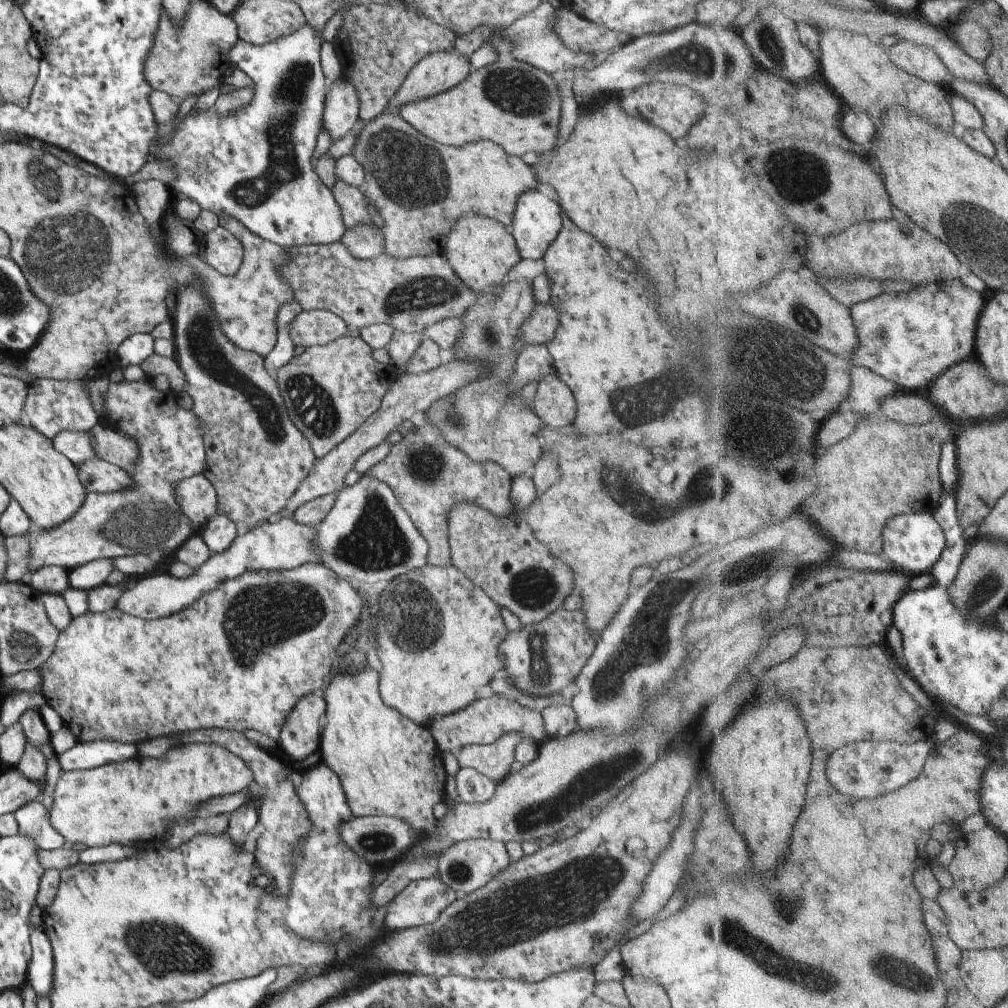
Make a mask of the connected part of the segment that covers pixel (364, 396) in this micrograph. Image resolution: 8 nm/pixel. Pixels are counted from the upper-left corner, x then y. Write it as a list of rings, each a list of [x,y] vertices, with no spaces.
[[[346,334],[330,344],[311,346],[277,372],[276,384],[282,394],[286,410],[294,426],[310,441],[317,458],[326,456],[343,440],[362,426],[380,407],[397,375],[391,364],[384,365],[372,356],[372,348],[361,337]]]

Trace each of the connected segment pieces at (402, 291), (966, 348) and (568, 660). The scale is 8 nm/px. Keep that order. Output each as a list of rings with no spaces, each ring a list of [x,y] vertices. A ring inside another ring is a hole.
[[[340,240],[330,244],[288,246],[290,264],[280,270],[280,278],[294,292],[302,310],[326,310],[338,316],[348,330],[387,324],[405,333],[422,333],[440,320],[461,318],[462,314],[486,296],[472,292],[452,270],[444,253],[430,256],[394,258],[386,252],[370,260],[354,258]],[[320,272],[382,272],[384,276],[320,276]]]
[[[958,277],[942,282],[917,283],[912,292],[886,291],[875,299],[852,307],[852,316],[860,330],[860,346],[850,361],[885,376],[904,390],[916,392],[923,388],[930,389],[932,380],[936,380],[946,368],[974,354],[976,328],[986,305],[984,296],[966,286]]]
[[[558,608],[542,622],[523,625],[518,632],[510,631],[498,646],[498,654],[504,658],[504,670],[510,673],[512,684],[522,693],[549,696],[560,694],[576,681],[596,645],[597,640],[588,632],[582,610]]]

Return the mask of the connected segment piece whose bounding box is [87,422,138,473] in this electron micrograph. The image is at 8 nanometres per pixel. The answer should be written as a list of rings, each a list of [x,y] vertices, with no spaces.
[[[97,422],[87,431],[90,432],[92,448],[98,459],[119,466],[127,473],[131,465],[138,462],[138,442],[130,440],[130,436],[122,436],[122,432],[116,432],[103,422]]]

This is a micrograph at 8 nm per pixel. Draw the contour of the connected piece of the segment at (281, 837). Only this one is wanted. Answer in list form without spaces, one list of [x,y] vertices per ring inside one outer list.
[[[200,728],[198,732],[180,732],[176,735],[178,740],[184,743],[204,743],[217,744],[230,749],[246,761],[248,768],[254,774],[255,786],[260,787],[264,792],[264,798],[260,802],[258,814],[260,814],[260,824],[262,824],[262,834],[255,843],[256,864],[258,867],[264,868],[266,876],[270,876],[270,880],[274,880],[276,889],[271,894],[286,898],[289,894],[292,880],[292,870],[294,870],[294,860],[292,860],[292,852],[298,844],[298,840],[302,840],[306,834],[310,834],[308,830],[312,828],[311,820],[308,818],[308,812],[302,804],[302,800],[298,798],[297,784],[293,783],[293,774],[288,776],[288,772],[293,772],[284,762],[283,756],[278,754],[269,754],[265,750],[258,748],[252,744],[243,732],[219,729],[219,728]]]

